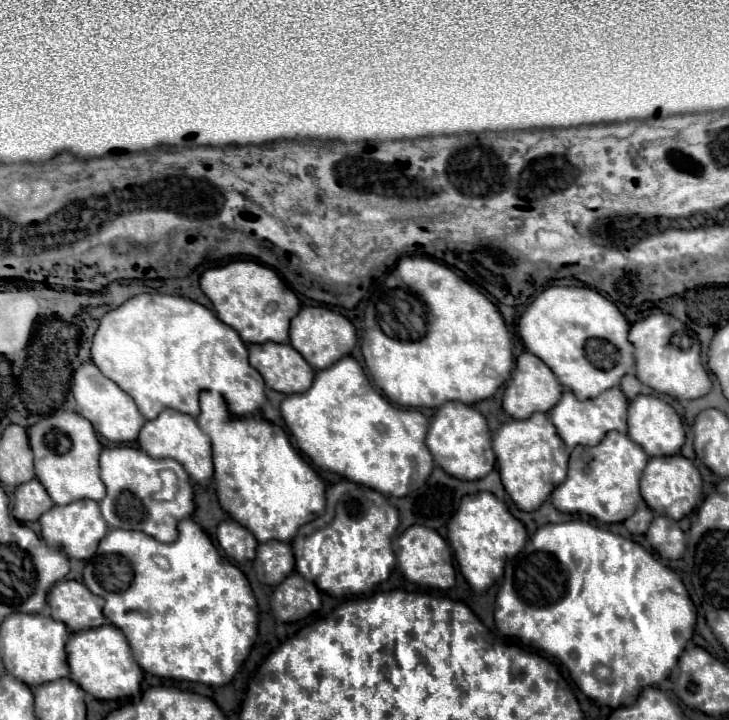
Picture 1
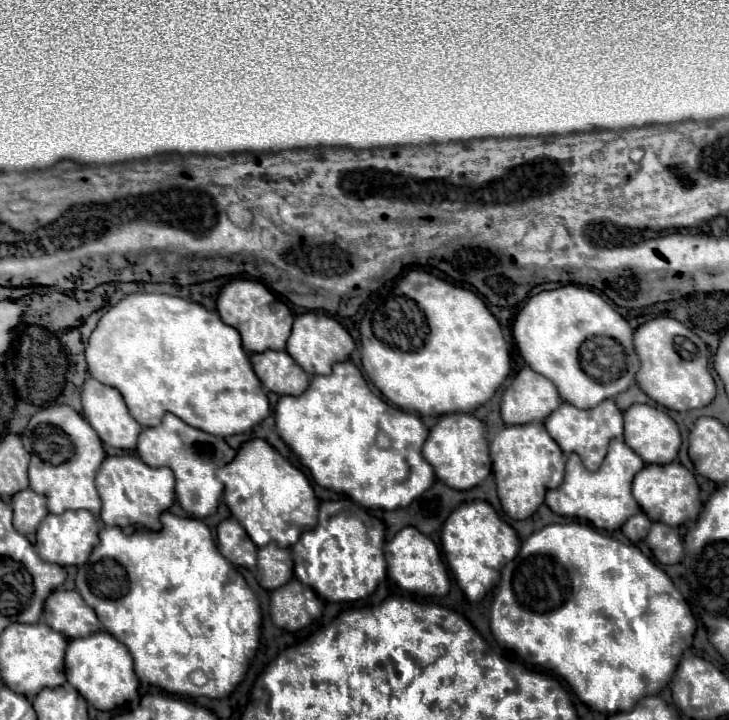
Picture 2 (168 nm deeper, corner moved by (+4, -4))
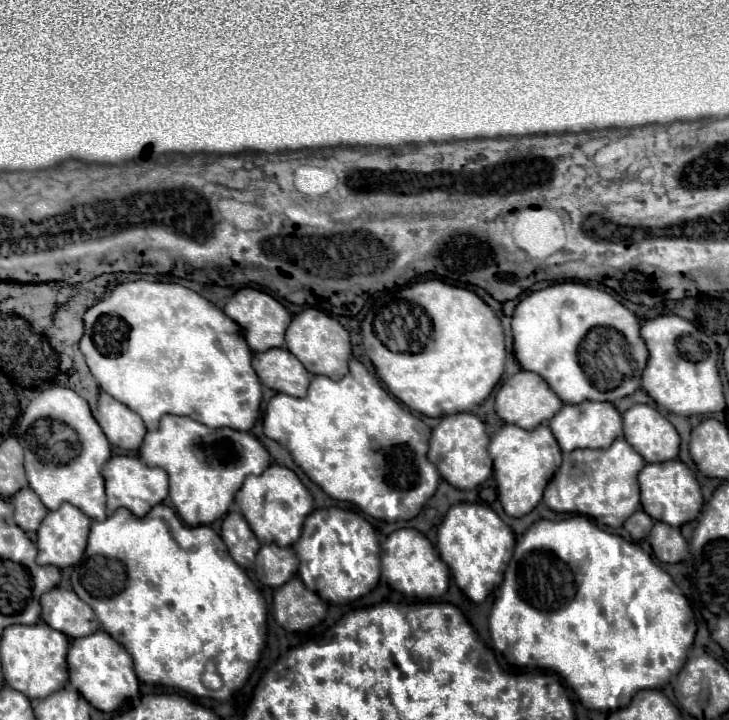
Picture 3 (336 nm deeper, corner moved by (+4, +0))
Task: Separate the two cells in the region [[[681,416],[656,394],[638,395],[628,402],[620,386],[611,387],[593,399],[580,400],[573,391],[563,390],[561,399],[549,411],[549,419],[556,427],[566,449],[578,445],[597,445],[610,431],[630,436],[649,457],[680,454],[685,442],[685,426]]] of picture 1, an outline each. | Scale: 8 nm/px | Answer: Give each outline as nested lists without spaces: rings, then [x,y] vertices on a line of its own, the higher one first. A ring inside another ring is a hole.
[[[620,386],[611,387],[593,399],[580,400],[573,391],[563,390],[561,399],[549,411],[549,419],[556,427],[566,449],[570,450],[578,445],[597,445],[610,431],[627,434],[627,408],[629,402]]]
[[[656,394],[638,395],[627,408],[627,435],[638,443],[649,457],[680,454],[685,442],[685,426],[681,416]]]

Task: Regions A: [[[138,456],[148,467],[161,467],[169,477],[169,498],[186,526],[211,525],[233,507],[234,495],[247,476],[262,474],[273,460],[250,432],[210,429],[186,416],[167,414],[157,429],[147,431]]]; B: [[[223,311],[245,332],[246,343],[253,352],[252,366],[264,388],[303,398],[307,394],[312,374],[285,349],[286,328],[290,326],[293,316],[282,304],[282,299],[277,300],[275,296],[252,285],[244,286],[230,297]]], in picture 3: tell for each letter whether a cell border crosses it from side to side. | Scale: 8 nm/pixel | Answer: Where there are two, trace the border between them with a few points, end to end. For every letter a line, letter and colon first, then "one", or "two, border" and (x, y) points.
A: one
B: two, border (284, 348), (273, 347), (268, 350), (253, 352)

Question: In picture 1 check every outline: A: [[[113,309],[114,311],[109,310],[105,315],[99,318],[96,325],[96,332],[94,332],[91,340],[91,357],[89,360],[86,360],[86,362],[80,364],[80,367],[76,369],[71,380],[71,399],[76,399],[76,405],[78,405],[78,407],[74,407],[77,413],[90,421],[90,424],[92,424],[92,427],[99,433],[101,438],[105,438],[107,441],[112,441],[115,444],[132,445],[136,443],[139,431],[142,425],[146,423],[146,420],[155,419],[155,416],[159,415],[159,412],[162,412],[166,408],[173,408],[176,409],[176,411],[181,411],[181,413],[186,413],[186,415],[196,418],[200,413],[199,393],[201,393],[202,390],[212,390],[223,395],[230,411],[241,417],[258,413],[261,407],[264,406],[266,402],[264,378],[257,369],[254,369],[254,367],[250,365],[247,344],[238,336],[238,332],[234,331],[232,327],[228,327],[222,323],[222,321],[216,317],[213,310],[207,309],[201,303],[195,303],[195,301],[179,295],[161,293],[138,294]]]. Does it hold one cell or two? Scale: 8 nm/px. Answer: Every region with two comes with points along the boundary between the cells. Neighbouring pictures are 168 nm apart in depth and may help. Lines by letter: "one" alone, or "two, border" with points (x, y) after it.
A: two, border (89, 359), (134, 401), (137, 410), (146, 419)

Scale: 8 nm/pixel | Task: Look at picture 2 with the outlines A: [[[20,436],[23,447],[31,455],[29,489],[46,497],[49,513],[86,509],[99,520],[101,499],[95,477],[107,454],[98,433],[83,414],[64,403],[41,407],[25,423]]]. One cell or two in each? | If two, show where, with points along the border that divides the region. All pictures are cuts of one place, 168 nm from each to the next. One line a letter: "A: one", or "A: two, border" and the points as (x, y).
A: one

